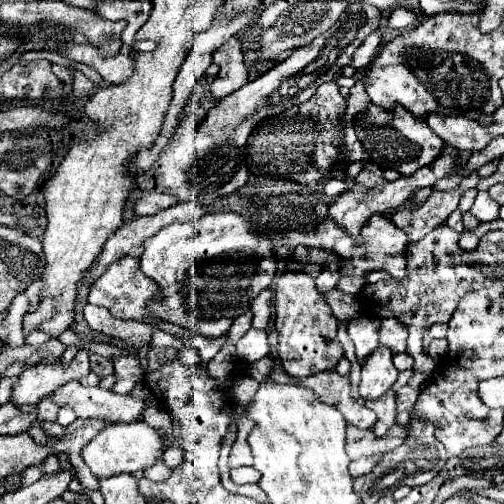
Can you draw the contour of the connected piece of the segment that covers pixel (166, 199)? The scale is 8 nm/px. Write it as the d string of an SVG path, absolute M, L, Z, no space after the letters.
M143 193L135 203L133 203L133 211L135 215L155 215L163 209L169 209L171 205L175 205L175 197L171 195L163 195L163 193Z

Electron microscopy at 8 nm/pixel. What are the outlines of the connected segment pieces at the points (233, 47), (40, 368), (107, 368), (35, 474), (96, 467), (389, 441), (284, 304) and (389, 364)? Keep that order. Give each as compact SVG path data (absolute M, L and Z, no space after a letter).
M233 35L227 43L223 43L213 53L213 63L217 63L219 77L211 85L211 93L215 99L221 99L233 91L237 91L243 83L247 83L247 67L243 61L243 43L237 35Z
M79 349L75 359L69 364L60 363L57 359L53 365L37 365L25 369L11 387L11 401L15 407L37 405L39 397L57 391L61 385L73 379L81 379L89 373L89 355L85 349Z
M91 355L91 371L104 378L113 373L113 363L111 359L105 359L101 355Z
M39 463L39 465L33 465L33 467L29 467L29 469L25 469L23 471L23 479L22 485L29 486L43 477L43 471L41 471L41 467L43 467L43 463Z
M133 421L131 425L107 425L95 439L91 439L81 457L97 479L107 479L121 473L137 473L151 467L163 455L163 439L145 421Z
M348 424L345 450L351 461L371 455L384 455L403 443L404 438L399 437L397 429L404 428L394 425L385 436L377 439L370 429L362 430Z
M287 271L279 277L275 289L275 331L281 337L277 345L281 365L291 377L309 377L323 369L331 371L337 359L343 357L341 343L337 341L337 319L307 273Z
M381 347L375 349L375 353L371 353L361 367L359 395L363 399L379 399L397 381L397 373L399 371L393 365L391 351Z

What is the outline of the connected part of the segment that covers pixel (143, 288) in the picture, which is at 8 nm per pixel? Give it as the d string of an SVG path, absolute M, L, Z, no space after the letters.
M123 257L123 261L117 261L115 265L111 265L111 269L91 285L91 293L87 301L99 307L105 307L117 319L157 323L157 321L151 321L151 315L147 315L147 309L145 309L145 303L149 301L149 297L155 297L155 295L159 297L159 289L155 289L155 283L141 273L139 259Z

